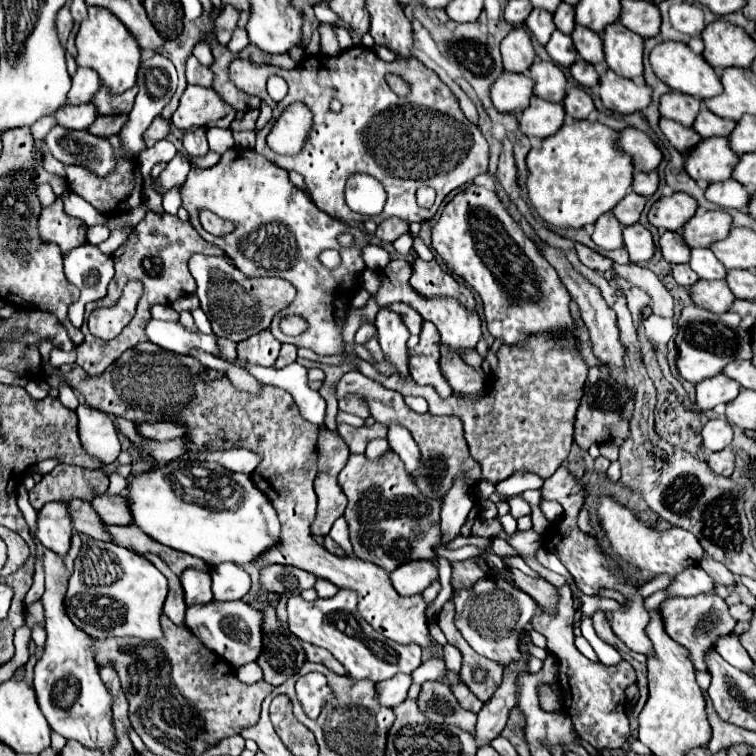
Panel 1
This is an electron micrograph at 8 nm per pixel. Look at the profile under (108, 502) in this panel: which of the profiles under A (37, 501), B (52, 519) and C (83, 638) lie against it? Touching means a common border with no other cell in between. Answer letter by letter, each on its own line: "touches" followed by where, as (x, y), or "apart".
A: touches (96, 496)
B: apart
C: apart

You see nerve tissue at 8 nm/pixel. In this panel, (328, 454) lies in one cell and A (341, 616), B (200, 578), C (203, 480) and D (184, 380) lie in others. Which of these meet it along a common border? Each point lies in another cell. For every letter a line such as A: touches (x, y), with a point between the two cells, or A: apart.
A: apart
B: apart
C: apart
D: touches (317, 501)

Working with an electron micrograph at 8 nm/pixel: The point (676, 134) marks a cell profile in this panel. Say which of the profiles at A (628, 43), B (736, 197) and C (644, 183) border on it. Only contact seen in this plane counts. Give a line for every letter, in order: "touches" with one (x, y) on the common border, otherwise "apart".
A: apart
B: apart
C: apart

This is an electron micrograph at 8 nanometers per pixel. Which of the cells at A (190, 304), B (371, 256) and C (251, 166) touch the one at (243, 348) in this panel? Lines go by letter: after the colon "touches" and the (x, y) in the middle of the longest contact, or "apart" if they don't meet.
A: apart
B: apart
C: touches (274, 336)

